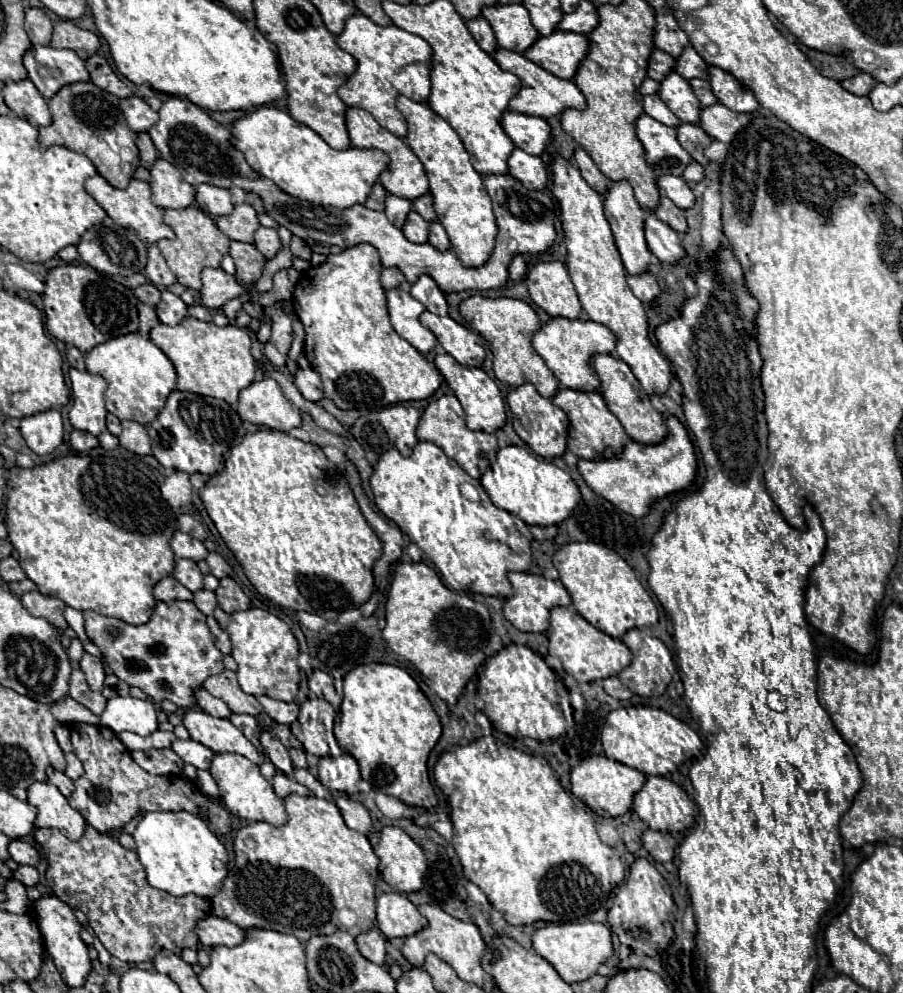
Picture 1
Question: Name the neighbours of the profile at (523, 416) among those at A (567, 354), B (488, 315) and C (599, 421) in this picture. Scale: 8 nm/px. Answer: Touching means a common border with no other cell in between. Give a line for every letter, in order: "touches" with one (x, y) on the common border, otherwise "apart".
A: apart
B: touches (535, 389)
C: touches (567, 419)

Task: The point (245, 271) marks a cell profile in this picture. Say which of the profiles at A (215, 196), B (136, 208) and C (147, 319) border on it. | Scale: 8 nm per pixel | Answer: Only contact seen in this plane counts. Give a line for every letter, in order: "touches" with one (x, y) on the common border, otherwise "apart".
A: apart
B: apart
C: apart

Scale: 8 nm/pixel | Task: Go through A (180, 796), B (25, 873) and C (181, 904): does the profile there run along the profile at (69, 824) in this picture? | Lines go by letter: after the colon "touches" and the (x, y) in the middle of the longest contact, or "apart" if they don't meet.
A: touches (77, 810)
B: apart
C: touches (62, 833)

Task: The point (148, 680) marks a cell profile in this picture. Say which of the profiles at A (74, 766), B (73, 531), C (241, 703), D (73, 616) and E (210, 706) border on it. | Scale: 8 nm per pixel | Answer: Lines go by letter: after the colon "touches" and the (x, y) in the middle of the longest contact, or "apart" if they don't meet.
A: apart
B: touches (122, 619)
C: touches (211, 675)
D: touches (84, 626)
E: touches (195, 696)

